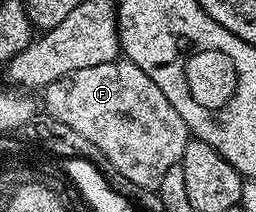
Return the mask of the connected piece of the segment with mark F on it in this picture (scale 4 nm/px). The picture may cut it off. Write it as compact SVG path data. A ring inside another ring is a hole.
M117 60L106 64L94 64L94 68L78 68L78 72L70 72L62 76L57 82L43 87L43 109L50 116L62 120L62 124L70 124L74 132L86 136L98 152L102 152L105 163L113 166L130 184L138 184L143 190L157 191L162 184L162 176L175 165L180 164L180 157L184 154L190 135L182 116L174 112L174 104L166 100L162 88L138 68L138 64L127 60Z

